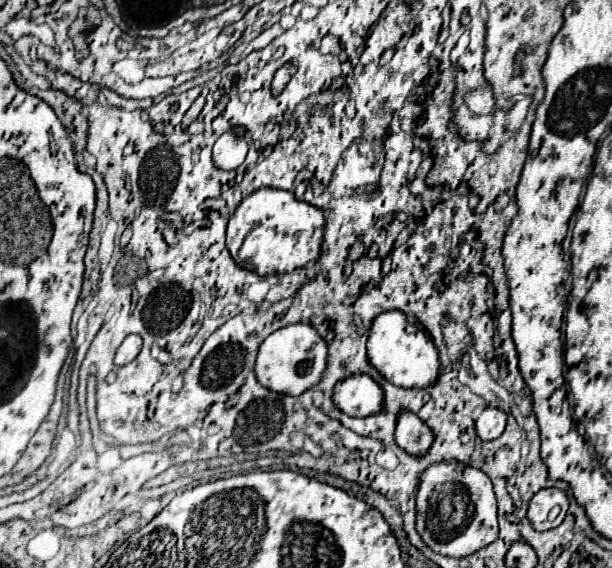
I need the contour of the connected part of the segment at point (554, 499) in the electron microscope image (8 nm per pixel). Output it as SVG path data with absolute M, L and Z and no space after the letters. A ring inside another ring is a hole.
M556 487L542 489L530 499L528 519L530 519L530 523L534 525L536 531L548 531L548 529L554 529L562 523L562 519L566 515L566 509L568 509L568 499L566 499L566 493L562 489L556 489ZM554 505L560 505L562 513L556 521L548 521L548 513Z

